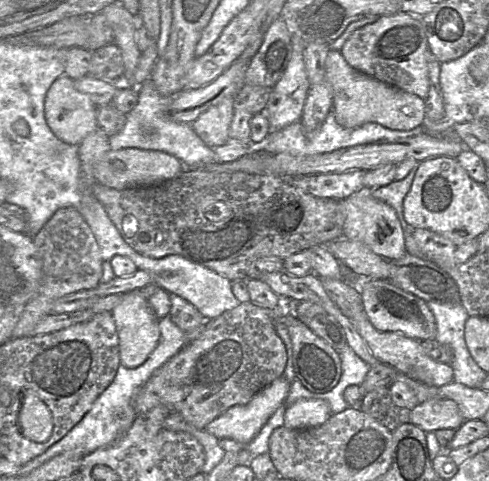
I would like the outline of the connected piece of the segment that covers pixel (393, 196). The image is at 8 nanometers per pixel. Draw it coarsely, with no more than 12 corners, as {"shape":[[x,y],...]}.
{"shape":[[417,166],[402,180],[372,189],[374,198],[395,210],[404,232],[412,231],[403,215],[403,202]]}

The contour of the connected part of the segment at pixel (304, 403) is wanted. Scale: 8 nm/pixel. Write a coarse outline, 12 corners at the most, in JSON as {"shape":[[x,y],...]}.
{"shape":[[323,399],[299,400],[286,408],[283,426],[313,428],[331,415]]}

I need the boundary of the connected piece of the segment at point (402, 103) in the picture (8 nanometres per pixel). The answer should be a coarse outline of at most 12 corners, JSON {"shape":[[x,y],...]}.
{"shape":[[328,50],[338,124],[420,126],[423,98],[352,68]]}

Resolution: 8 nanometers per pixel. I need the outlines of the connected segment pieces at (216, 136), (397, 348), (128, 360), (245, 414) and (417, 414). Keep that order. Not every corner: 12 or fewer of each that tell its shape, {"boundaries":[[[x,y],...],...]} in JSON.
{"boundaries":[[[233,96],[190,124],[209,148],[223,145],[233,117]],[[351,321],[376,359],[427,385],[453,381],[421,341]],[[127,292],[111,313],[120,364],[139,367],[160,336],[148,299]],[[275,379],[206,430],[246,446],[284,404],[291,383]],[[433,398],[410,410],[425,432],[458,429],[465,419],[456,402]]]}

